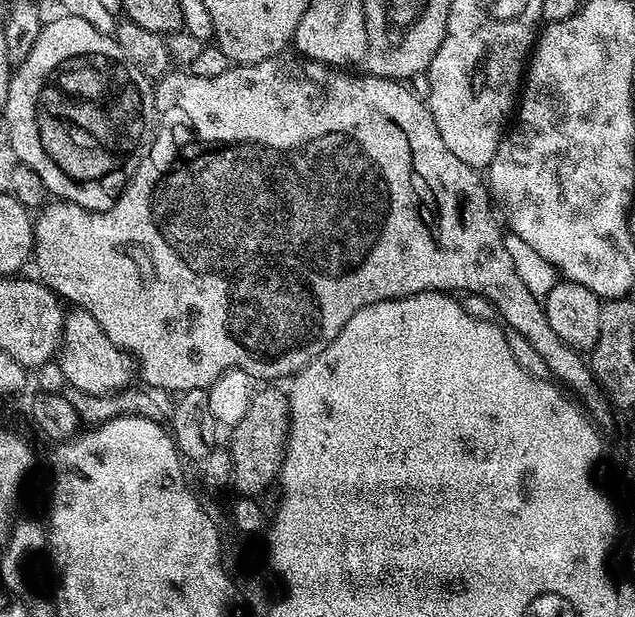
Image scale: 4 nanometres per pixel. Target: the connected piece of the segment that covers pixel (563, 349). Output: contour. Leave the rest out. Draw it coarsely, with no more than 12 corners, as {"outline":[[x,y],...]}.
{"outline":[[405,82],[154,87],[33,262],[150,387],[298,374],[487,299],[595,424],[492,196]]}

